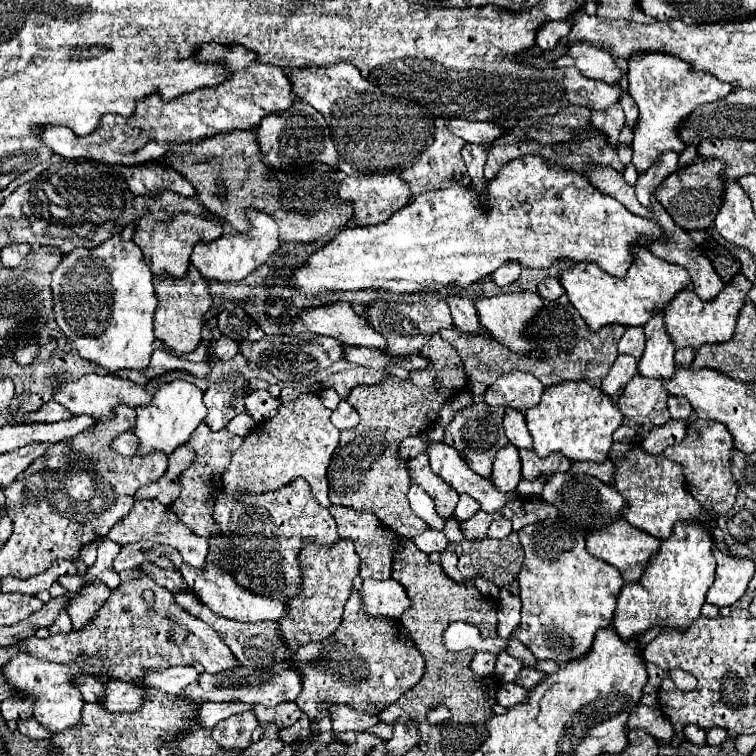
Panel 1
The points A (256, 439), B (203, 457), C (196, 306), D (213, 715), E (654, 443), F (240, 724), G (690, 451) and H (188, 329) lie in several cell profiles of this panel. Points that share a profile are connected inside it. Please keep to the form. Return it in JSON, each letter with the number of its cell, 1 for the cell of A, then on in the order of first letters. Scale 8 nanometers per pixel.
{"A":1,"B":2,"C":3,"D":4,"E":5,"F":6,"G":7,"H":3}

